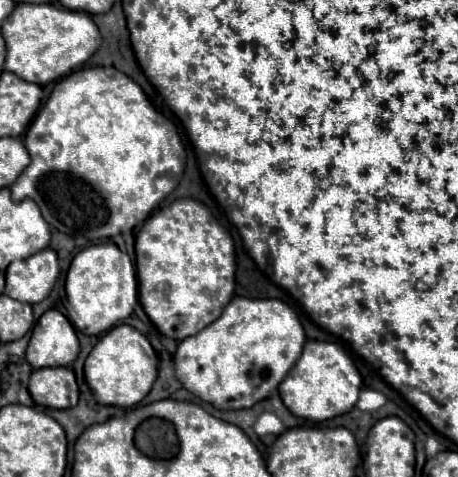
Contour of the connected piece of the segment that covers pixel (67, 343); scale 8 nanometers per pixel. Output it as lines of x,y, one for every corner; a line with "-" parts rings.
47,310
35,324
31,332
31,340
27,346
27,362
33,368
45,366
71,366
79,354
79,340
71,322
59,310

